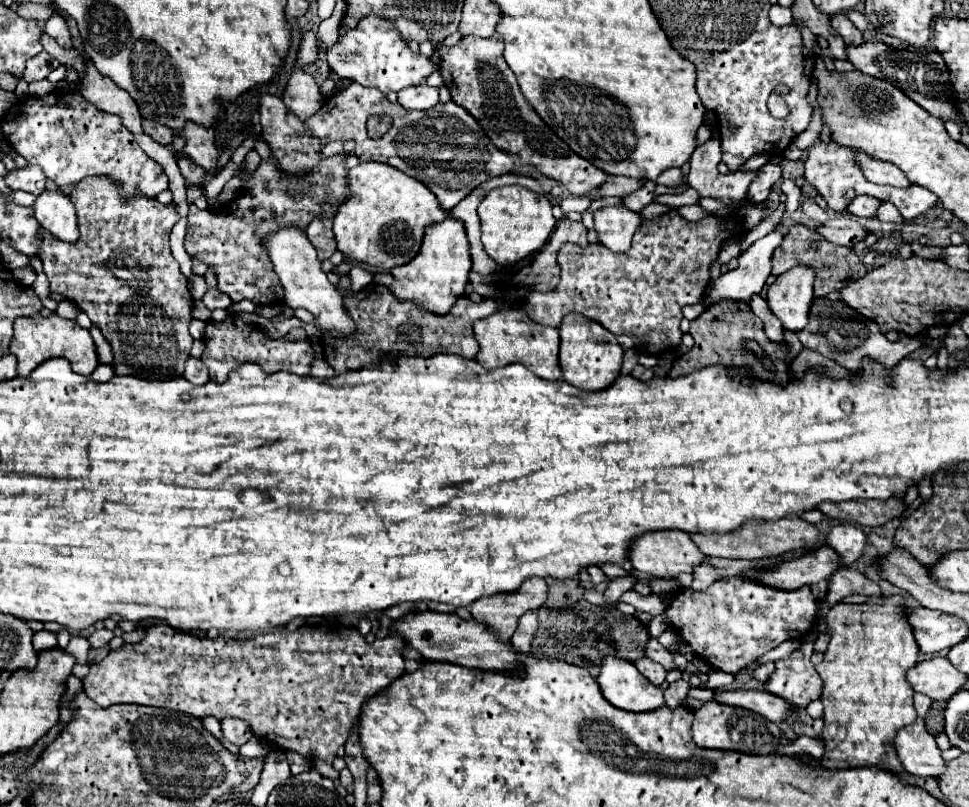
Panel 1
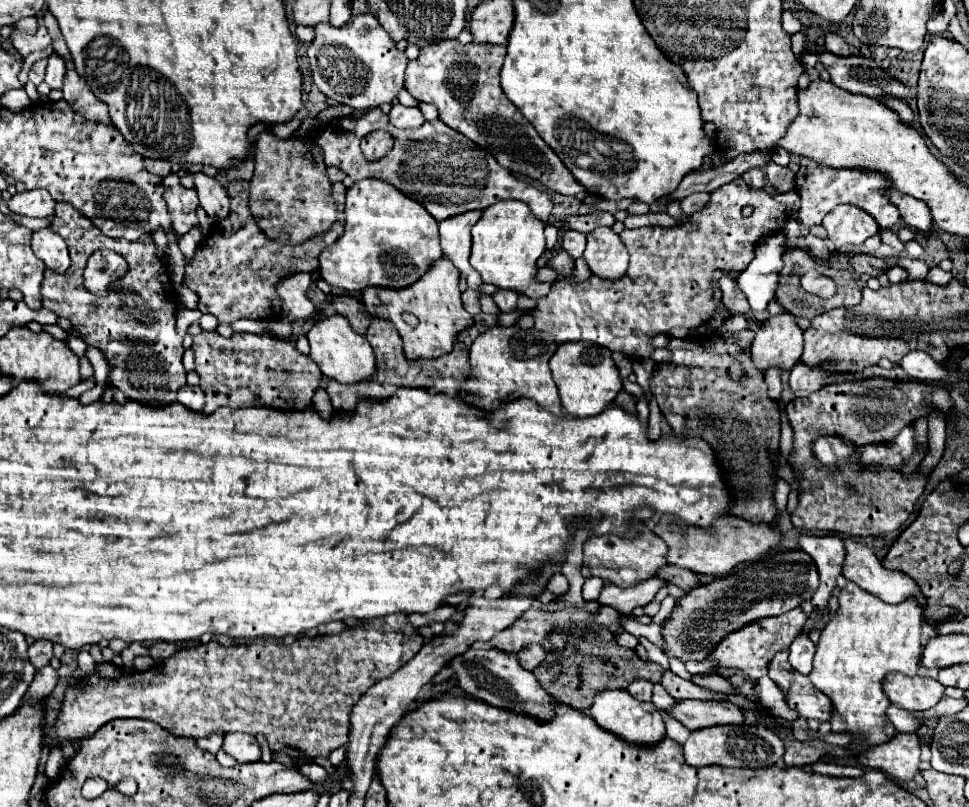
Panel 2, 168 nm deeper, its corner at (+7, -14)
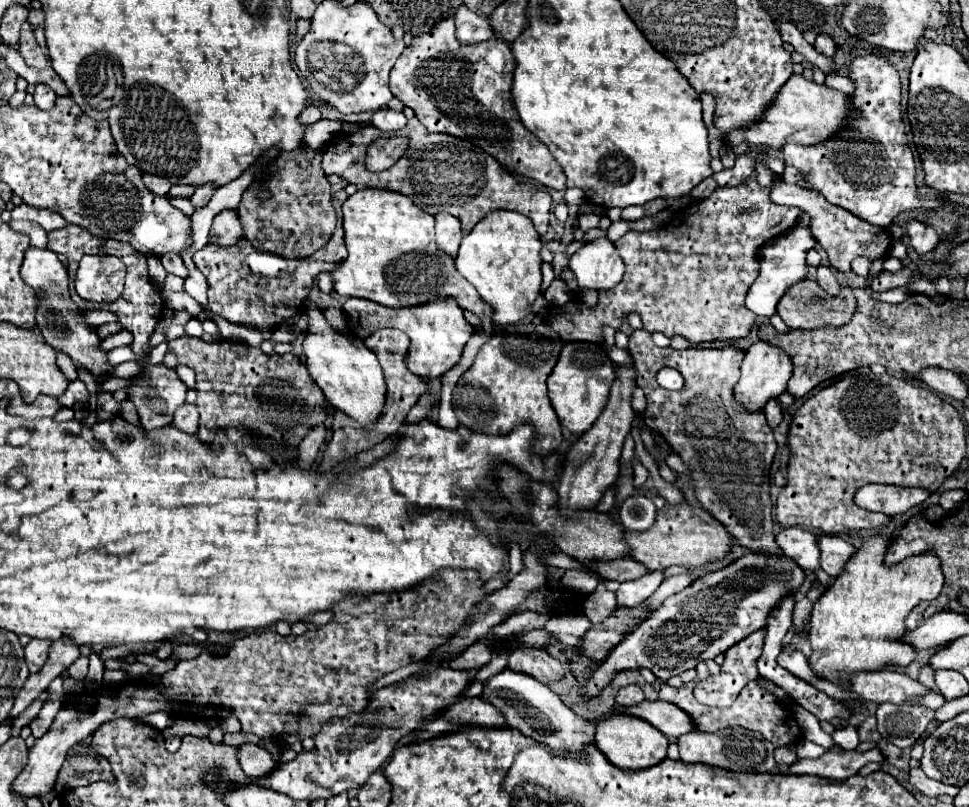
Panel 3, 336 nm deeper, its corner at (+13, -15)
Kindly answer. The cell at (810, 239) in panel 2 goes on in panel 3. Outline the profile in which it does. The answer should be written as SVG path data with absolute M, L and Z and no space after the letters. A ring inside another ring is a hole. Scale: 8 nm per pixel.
M818 266L818 284L820 284L830 296L838 296L838 292L840 292L840 284L838 284L832 268L828 268L828 266Z

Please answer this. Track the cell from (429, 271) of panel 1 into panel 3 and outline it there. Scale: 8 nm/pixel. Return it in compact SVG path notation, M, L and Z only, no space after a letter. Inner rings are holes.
M348 298L344 302L344 312L348 314L348 322L356 326L372 326L372 328L398 328L410 338L410 354L408 366L416 376L422 378L440 378L448 372L462 356L464 344L472 336L474 328L464 320L462 310L454 300L436 300L416 308L384 308L380 304L372 304L370 300Z

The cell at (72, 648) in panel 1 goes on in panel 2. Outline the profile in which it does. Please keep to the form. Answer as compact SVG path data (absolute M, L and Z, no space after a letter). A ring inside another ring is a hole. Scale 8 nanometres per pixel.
M46 665L46 667L38 669L38 673L36 673L36 677L34 677L34 681L32 681L32 685L30 685L24 701L28 701L28 699L32 701L32 697L34 699L38 699L38 697L44 699L58 685L58 679L60 679L58 677L58 671L52 665Z

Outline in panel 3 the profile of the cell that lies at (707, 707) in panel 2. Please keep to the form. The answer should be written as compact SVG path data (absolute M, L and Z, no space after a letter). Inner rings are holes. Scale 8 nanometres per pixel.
M644 700L642 704L636 704L630 708L618 708L616 712L646 720L648 724L658 728L668 740L676 740L678 736L694 730L694 724L690 724L692 720L690 720L690 716L686 716L686 712L682 712L680 708L676 708L670 702L662 702L662 700L656 700L656 702Z

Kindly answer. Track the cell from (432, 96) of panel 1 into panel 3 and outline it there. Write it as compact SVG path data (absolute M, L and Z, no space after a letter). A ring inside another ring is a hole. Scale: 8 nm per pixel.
M382 108L382 110L374 112L374 116L372 116L372 126L382 132L396 132L396 130L404 128L406 122L408 120L402 112L396 112L390 108Z

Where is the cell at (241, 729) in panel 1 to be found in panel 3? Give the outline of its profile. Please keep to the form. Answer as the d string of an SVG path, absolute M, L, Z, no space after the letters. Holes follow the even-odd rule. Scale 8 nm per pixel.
M254 744L238 746L238 760L246 776L256 780L258 776L266 776L266 772L274 772L274 766L276 766L276 760L272 758L272 754Z

